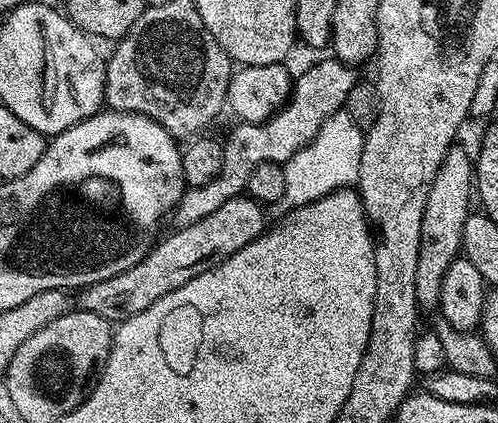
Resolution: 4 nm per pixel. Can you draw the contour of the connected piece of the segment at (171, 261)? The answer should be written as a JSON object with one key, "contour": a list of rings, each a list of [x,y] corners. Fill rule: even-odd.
{"contour":[[[248,195],[228,199],[228,203],[212,211],[212,215],[183,229],[175,228],[166,238],[163,236],[144,259],[128,267],[128,271],[120,271],[120,275],[112,275],[112,279],[100,279],[100,283],[86,286],[77,294],[77,308],[100,315],[111,323],[121,323],[132,315],[140,315],[140,311],[148,311],[156,299],[164,299],[164,295],[176,291],[176,287],[184,287],[188,279],[196,279],[196,275],[236,255],[240,247],[248,247],[248,243],[265,233],[268,228],[266,213],[267,210]]]}

